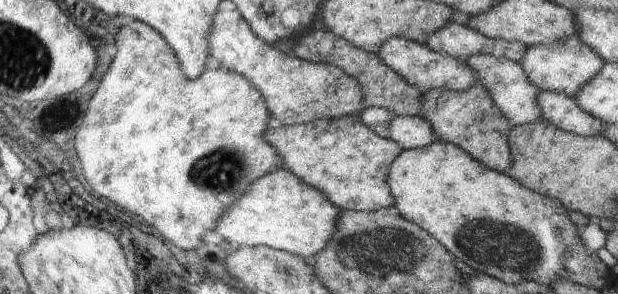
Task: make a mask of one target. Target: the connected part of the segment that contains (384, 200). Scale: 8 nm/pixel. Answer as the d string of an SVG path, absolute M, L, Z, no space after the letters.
M360 118L314 120L309 124L279 125L263 136L283 158L284 168L311 184L327 200L346 211L374 211L395 204L386 178L395 158L404 151L394 140L377 136Z

